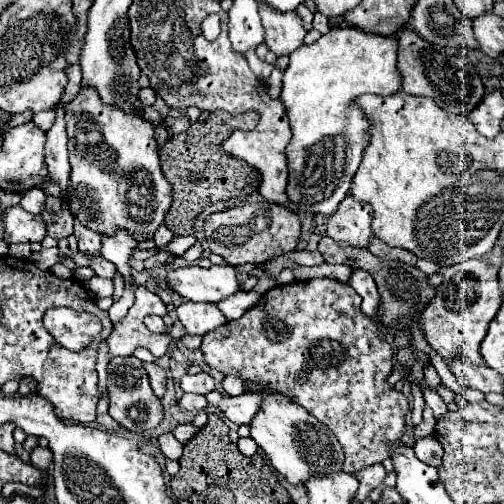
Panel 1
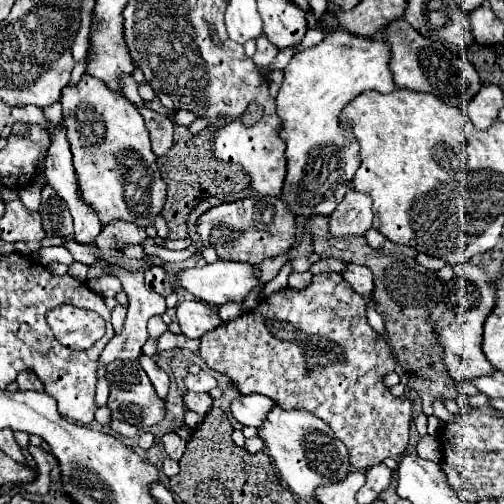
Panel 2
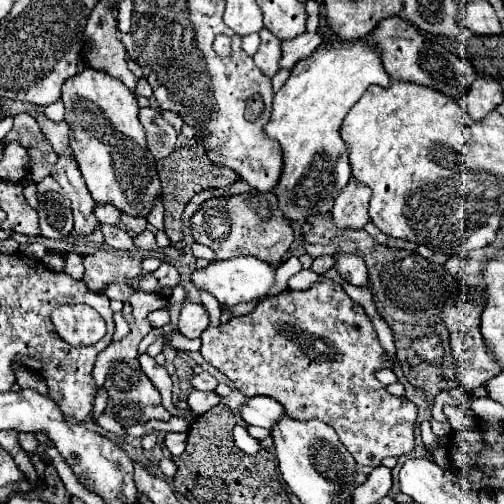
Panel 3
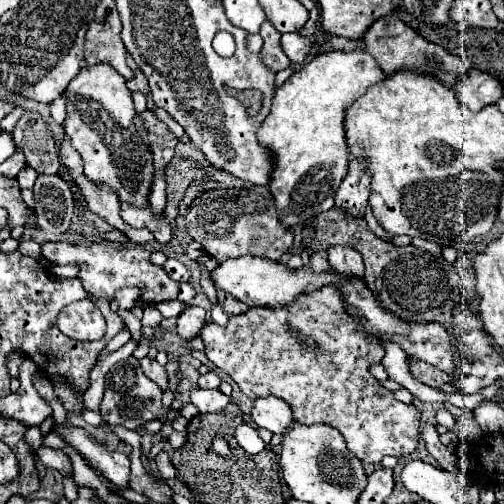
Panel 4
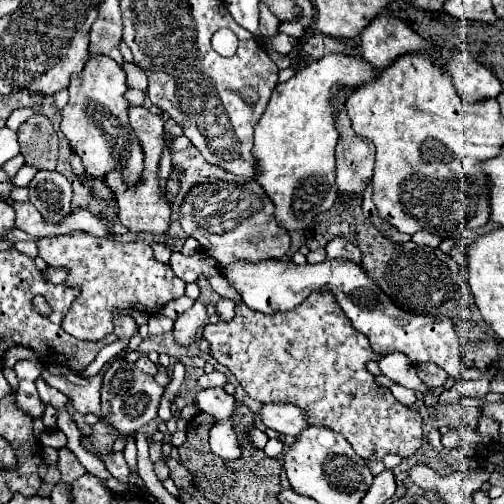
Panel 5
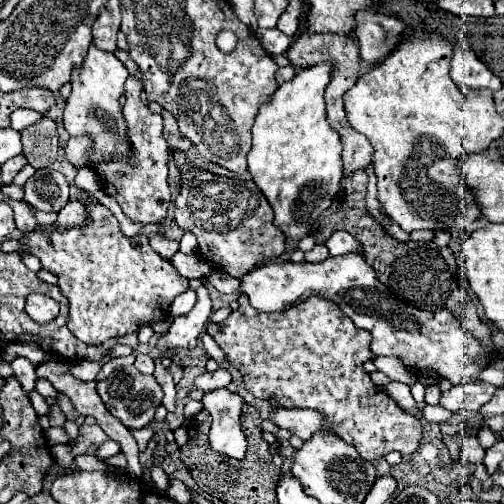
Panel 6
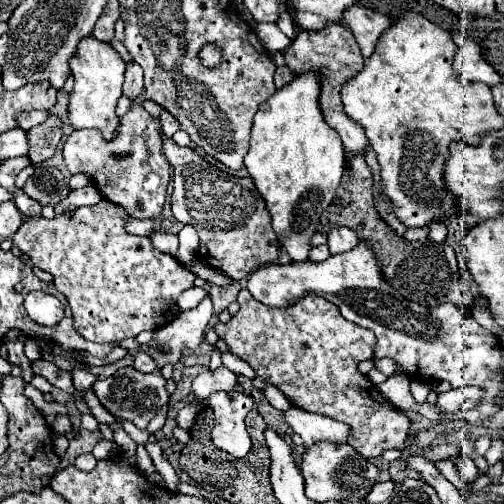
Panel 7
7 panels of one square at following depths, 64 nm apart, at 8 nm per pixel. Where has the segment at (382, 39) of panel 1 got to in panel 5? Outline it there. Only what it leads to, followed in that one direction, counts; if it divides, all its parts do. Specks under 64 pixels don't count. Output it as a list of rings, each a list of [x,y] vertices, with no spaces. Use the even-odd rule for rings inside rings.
[[[326,54],[320,60],[298,70],[288,82],[278,84],[270,104],[256,124],[254,158],[258,162],[256,182],[268,192],[276,206],[276,222],[292,232],[306,228],[310,220],[332,208],[336,202],[336,158],[334,148],[340,132],[334,124],[334,90],[352,92],[374,82],[378,72],[358,56]]]

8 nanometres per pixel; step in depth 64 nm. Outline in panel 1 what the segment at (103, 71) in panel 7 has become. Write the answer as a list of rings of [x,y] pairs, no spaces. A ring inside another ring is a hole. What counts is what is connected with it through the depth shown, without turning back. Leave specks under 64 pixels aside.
[[[86,88],[66,108],[66,130],[70,138],[68,208],[72,216],[102,236],[126,230],[138,242],[152,240],[172,204],[172,184],[160,170],[160,148],[152,124],[142,116],[124,116],[118,108],[104,108],[96,92]]]

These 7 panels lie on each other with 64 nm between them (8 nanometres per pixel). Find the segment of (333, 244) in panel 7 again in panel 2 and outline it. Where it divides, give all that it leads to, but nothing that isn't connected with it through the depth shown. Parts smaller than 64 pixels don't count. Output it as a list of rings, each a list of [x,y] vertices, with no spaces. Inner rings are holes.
[[[346,264],[346,270],[342,272],[342,278],[346,282],[352,284],[352,288],[364,296],[366,302],[370,302],[370,296],[374,292],[374,278],[372,272],[366,270],[364,266],[356,266],[356,264]]]

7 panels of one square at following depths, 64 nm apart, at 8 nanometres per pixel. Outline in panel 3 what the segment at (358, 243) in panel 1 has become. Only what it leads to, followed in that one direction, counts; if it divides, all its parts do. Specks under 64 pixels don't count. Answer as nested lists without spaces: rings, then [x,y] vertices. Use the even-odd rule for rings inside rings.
[[[352,178],[348,186],[342,190],[342,194],[336,198],[336,204],[330,212],[336,228],[362,230],[370,220],[368,202],[370,202],[368,188],[364,188],[364,184],[356,184],[356,180]]]

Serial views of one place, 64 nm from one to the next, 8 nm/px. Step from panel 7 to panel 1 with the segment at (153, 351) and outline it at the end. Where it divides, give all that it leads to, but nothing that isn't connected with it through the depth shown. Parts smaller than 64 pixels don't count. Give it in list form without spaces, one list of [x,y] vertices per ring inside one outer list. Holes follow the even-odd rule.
[[[184,302],[176,308],[178,320],[184,324],[186,334],[208,334],[214,328],[226,324],[226,316],[216,304],[208,302]]]

